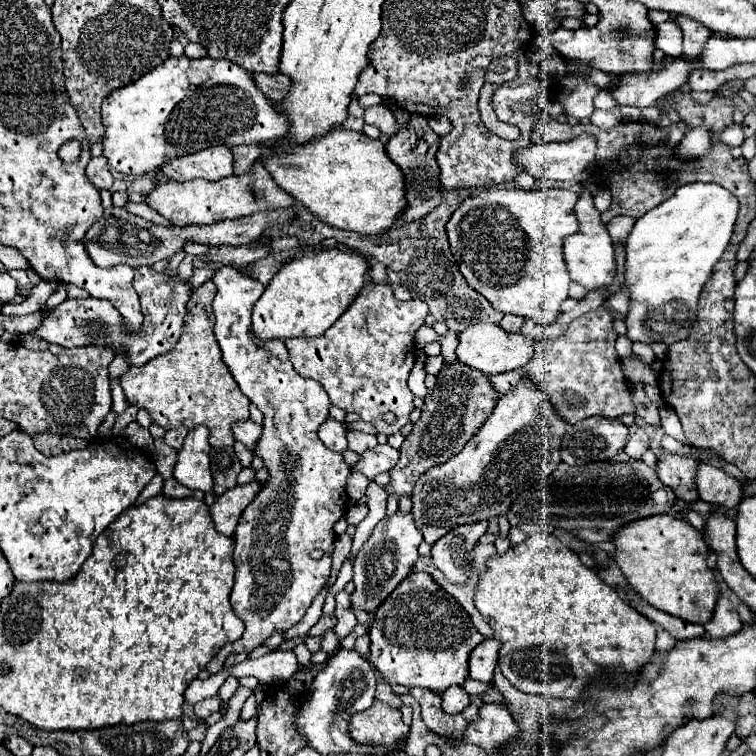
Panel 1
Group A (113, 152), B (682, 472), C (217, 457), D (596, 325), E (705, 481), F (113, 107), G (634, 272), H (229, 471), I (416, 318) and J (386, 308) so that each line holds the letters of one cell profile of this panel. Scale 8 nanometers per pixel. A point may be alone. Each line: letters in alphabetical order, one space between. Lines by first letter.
A F
B
C H
D
E
G
I J

